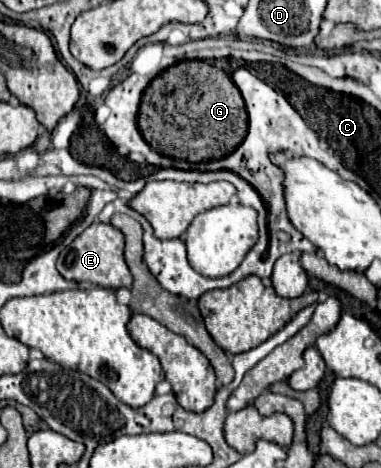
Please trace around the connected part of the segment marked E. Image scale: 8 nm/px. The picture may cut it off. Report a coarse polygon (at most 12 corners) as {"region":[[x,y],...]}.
{"region":[[92,223],[58,257],[72,281],[132,287],[124,233]]}

